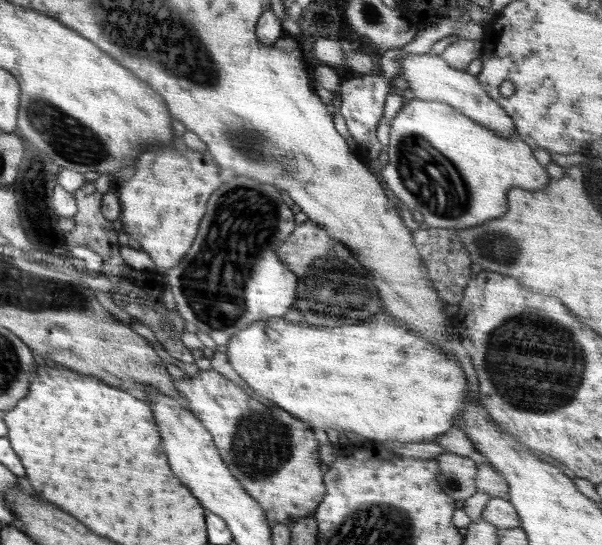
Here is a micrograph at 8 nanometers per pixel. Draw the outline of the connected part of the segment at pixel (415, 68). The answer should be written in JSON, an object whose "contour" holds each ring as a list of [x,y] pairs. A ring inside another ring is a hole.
{"contour":[[[427,53],[402,56],[400,75],[408,81],[408,89],[413,91],[414,97],[447,103],[500,137],[514,138],[517,135],[512,117],[493,97],[490,97],[490,94],[480,85],[477,76],[466,70],[450,67],[439,55]]]}

